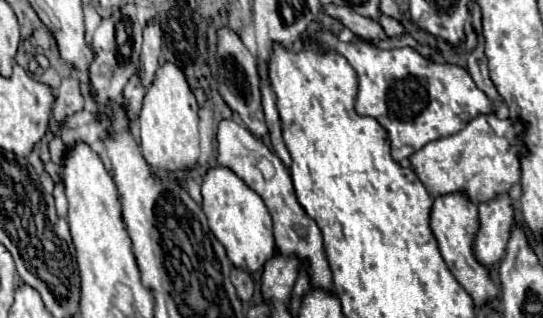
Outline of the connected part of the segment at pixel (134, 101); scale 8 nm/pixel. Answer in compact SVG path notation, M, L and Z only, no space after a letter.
M133 76L125 90L123 90L123 96L121 96L121 102L119 106L125 110L127 114L127 122L129 126L133 126L137 120L139 120L139 112L141 112L141 106L143 106L143 96L145 96L145 88L141 86L139 78Z

